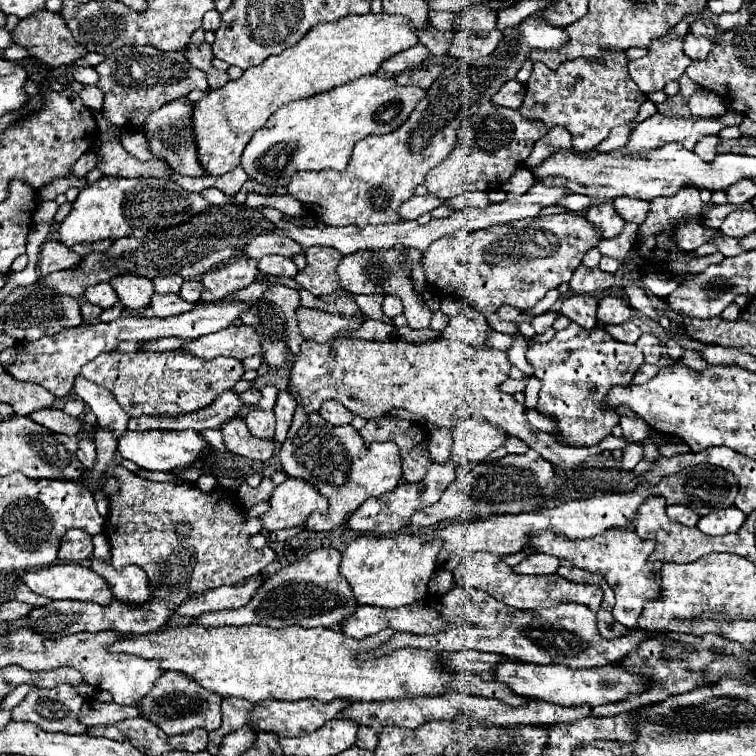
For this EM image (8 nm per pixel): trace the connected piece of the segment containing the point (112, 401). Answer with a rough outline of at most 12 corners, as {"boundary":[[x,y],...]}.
{"boundary":[[77,377],[73,391],[97,425],[127,431],[129,415],[109,389]]}

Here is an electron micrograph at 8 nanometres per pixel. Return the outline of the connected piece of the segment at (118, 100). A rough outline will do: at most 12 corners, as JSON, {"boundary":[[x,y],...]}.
{"boundary":[[121,47],[95,67],[101,115],[141,127],[157,107],[207,91],[181,51]]}

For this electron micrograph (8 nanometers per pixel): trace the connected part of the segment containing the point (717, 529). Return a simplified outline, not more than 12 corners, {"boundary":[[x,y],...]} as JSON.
{"boundary":[[737,507],[711,511],[697,527],[707,535],[739,531],[745,513]]}

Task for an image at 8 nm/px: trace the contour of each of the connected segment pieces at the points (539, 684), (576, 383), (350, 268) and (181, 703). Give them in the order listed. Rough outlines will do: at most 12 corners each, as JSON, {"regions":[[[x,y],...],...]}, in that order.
{"regions":[[[499,661],[515,695],[605,705],[641,691],[617,665],[571,669]],[[569,323],[527,361],[559,441],[591,447],[619,423],[601,409],[641,349]],[[405,247],[365,249],[337,267],[353,295],[395,295],[411,329],[433,317],[401,269]],[[167,671],[137,703],[167,735],[221,727],[221,695]]]}

